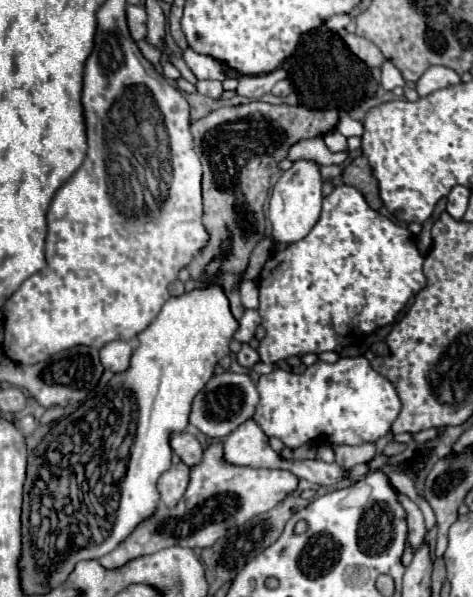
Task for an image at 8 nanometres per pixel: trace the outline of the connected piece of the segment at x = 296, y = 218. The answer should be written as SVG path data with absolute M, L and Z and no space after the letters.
M296 160L290 170L286 170L280 180L276 182L270 204L268 204L268 218L272 222L272 240L276 242L278 250L302 240L318 222L320 218L320 204L322 204L322 178L320 168L312 160Z

